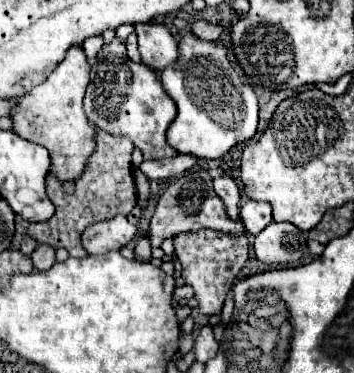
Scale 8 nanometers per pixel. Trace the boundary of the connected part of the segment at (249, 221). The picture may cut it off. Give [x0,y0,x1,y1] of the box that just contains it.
[240,200,272,236]

